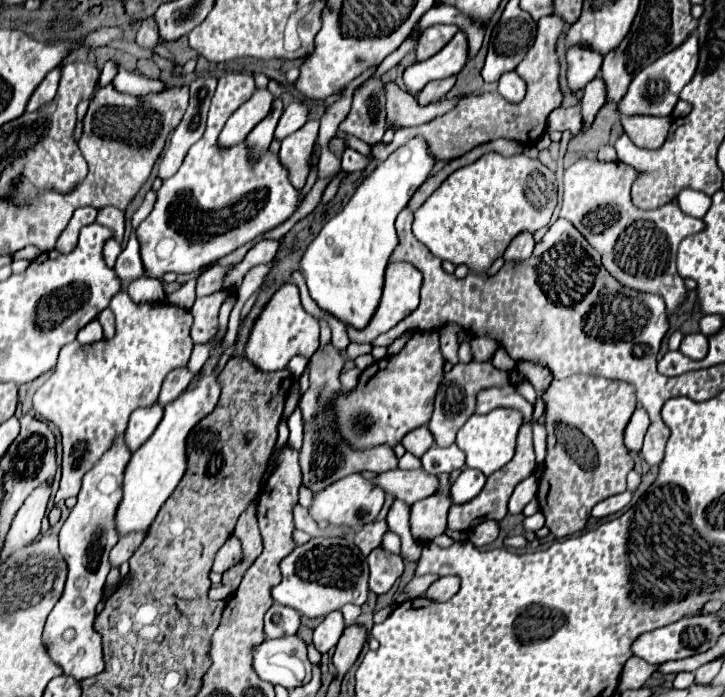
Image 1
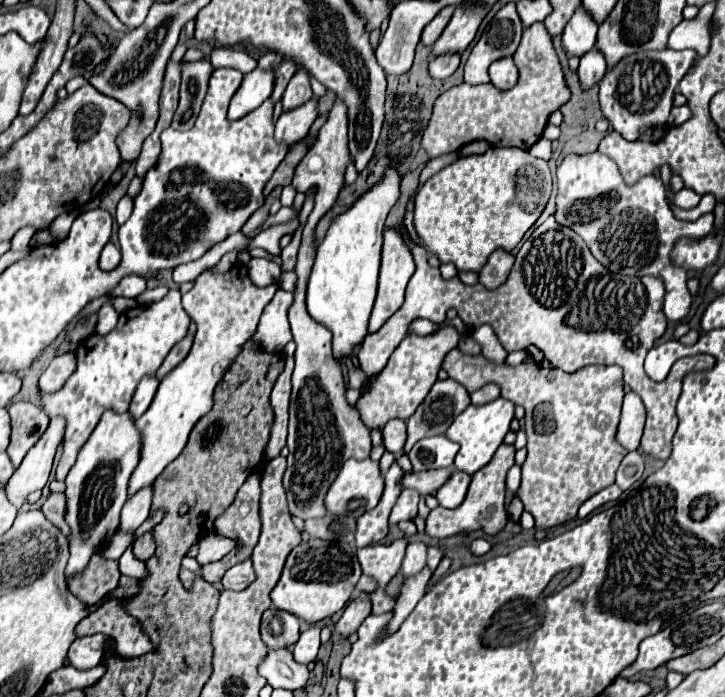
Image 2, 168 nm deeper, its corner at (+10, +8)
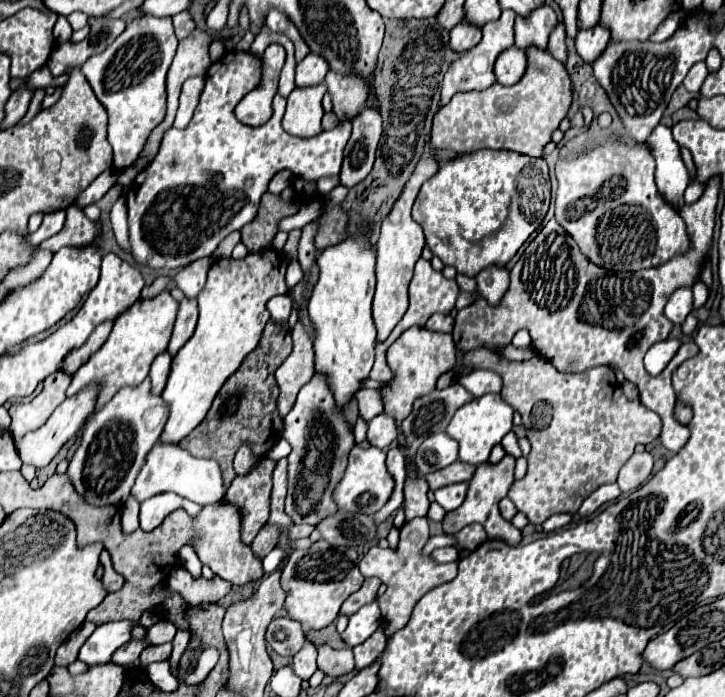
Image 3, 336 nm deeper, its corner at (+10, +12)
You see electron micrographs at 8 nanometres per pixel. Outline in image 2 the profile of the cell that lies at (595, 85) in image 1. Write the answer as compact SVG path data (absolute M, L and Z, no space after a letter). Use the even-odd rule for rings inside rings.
M591 48L589 52L585 52L585 56L581 56L579 62L579 80L583 88L591 88L593 84L597 84L601 80L601 76L605 74L607 64L605 64L605 56L601 54L599 48Z

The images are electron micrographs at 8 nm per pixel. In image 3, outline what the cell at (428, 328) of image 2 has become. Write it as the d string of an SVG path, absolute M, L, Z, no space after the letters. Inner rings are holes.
M433 314L427 320L427 330L437 330L437 332L451 332L453 330L453 318L449 314Z

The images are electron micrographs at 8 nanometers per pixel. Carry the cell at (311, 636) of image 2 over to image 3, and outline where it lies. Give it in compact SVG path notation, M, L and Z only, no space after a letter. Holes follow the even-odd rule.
M307 640L305 646L301 648L301 652L297 652L297 656L293 656L293 670L295 670L295 674L301 676L303 680L309 680L311 674L317 670L315 658L317 658L317 646Z

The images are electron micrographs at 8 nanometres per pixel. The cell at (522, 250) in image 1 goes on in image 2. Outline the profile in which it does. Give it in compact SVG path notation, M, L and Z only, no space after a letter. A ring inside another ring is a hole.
M495 250L491 254L491 258L487 260L487 264L483 266L483 270L479 272L479 282L489 290L499 288L507 280L507 276L511 272L513 260L515 260L513 254L505 252L505 250Z

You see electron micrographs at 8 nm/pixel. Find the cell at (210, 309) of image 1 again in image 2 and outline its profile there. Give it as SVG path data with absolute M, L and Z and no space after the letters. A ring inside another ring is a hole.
M237 262L225 274L213 274L209 270L203 272L195 280L195 286L183 294L183 308L197 324L195 340L187 358L177 364L165 380L161 380L149 410L137 420L143 448L141 462L129 482L129 496L145 484L155 482L165 466L181 454L193 426L211 410L215 386L225 376L243 344L257 332L259 316L277 290L277 284L269 284L265 288L255 286L249 278L247 266Z

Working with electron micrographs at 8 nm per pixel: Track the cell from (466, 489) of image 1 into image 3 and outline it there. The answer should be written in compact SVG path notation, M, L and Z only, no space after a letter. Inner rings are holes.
M451 484L435 490L435 500L449 512L455 510L465 500L465 492L467 492L467 484Z

